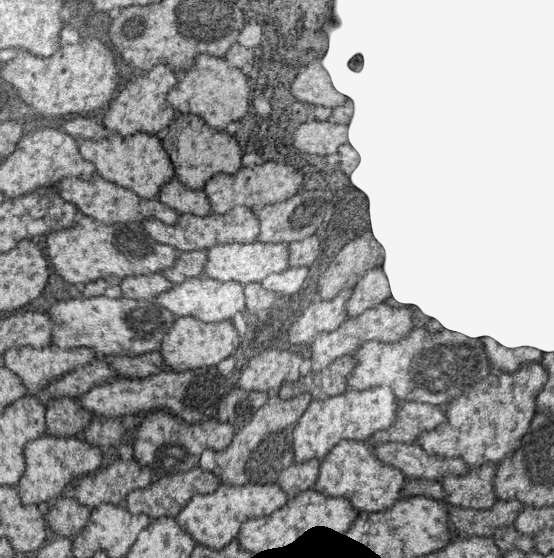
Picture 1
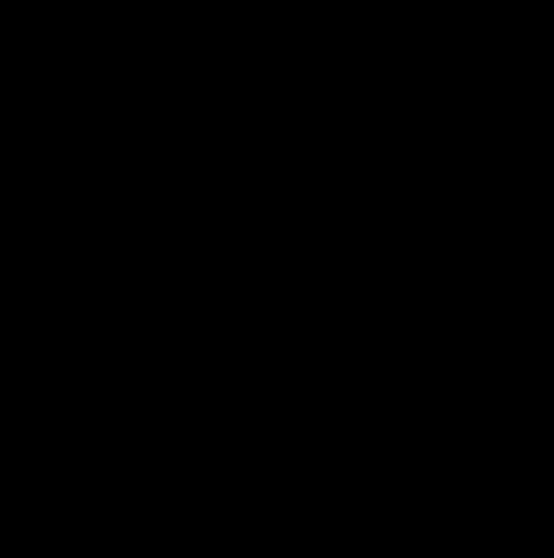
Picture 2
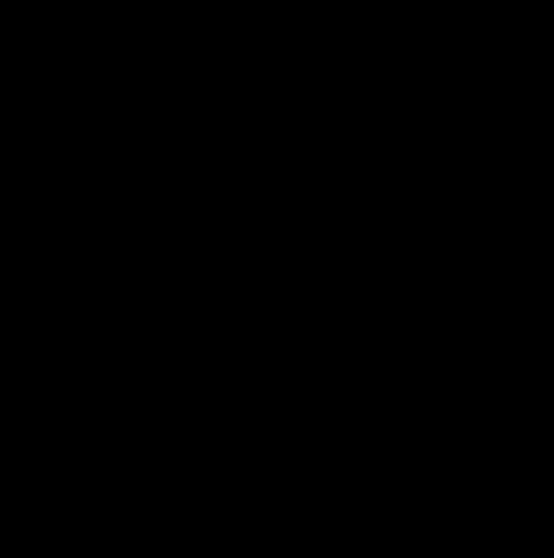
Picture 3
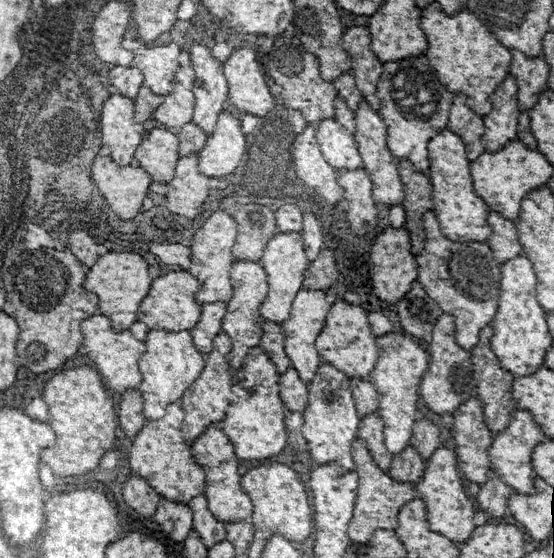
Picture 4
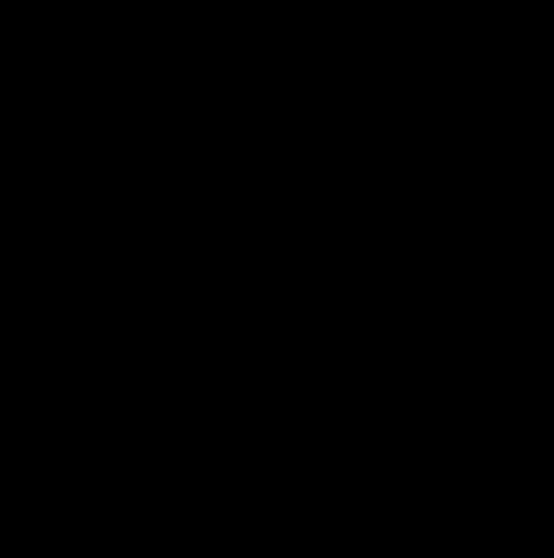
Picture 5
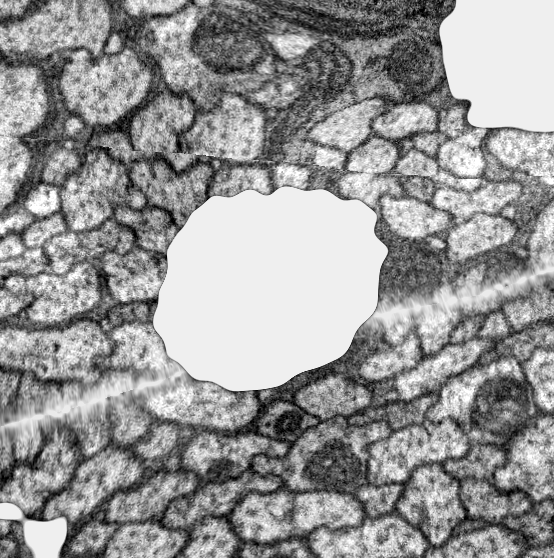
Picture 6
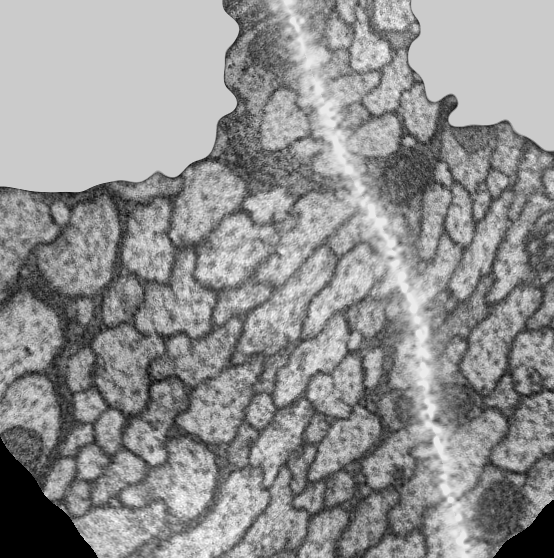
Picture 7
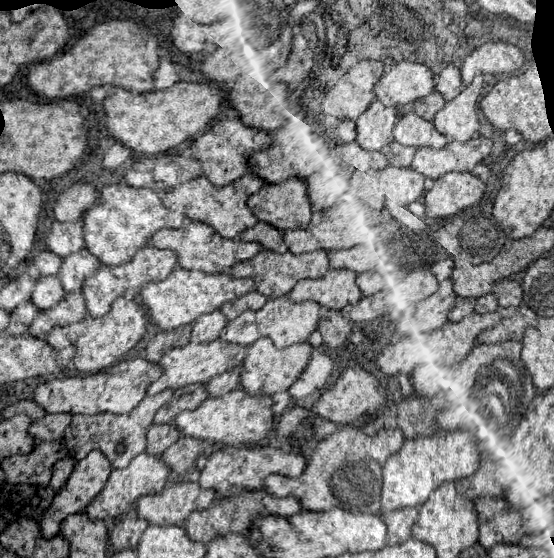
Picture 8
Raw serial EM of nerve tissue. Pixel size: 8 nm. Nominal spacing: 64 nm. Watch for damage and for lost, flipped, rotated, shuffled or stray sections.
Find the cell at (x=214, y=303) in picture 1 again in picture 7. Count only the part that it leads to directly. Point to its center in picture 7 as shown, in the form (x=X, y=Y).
(x=326, y=351)

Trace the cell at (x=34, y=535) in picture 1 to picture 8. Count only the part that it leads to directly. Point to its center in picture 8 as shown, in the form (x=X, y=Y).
(x=88, y=542)

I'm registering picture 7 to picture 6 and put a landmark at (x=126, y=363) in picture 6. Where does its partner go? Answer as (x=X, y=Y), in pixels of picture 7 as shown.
(x=276, y=471)

